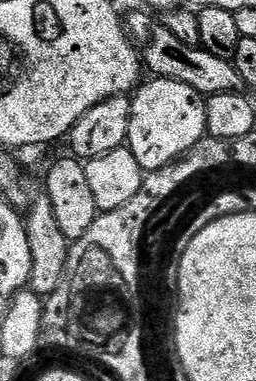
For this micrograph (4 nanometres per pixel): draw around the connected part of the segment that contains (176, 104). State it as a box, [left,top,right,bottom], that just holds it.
[127,77,206,172]

